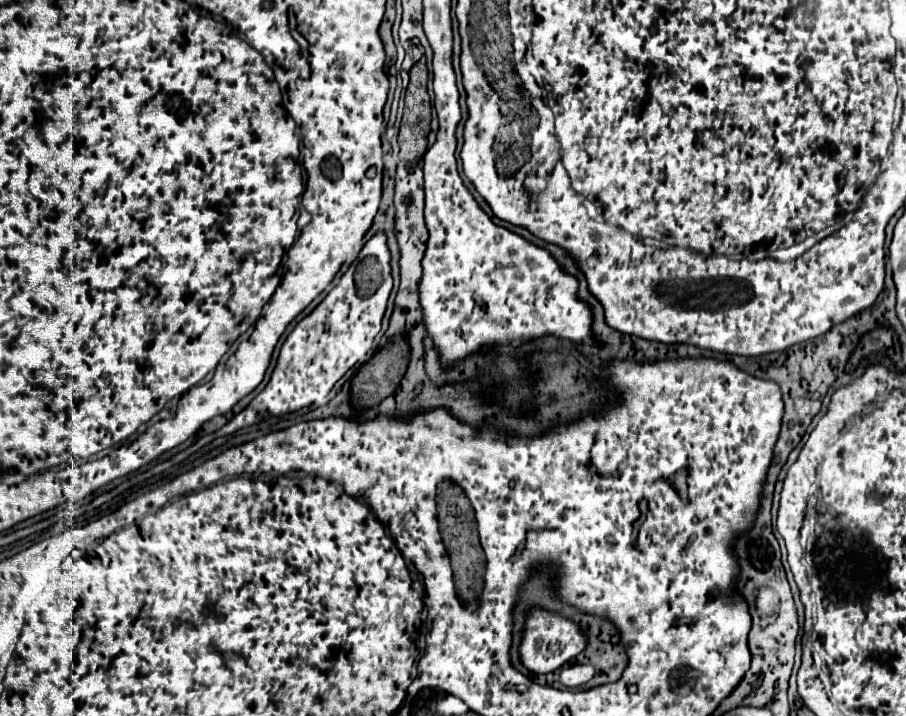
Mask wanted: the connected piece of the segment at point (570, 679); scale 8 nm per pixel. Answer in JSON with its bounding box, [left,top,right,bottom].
[559,664,595,688]

